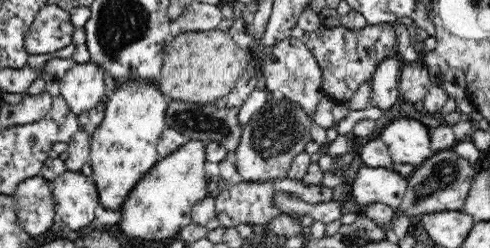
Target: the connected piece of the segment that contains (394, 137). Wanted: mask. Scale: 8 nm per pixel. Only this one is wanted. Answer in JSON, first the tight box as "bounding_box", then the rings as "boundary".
{"bounding_box":[380,118,432,165],"boundary":[[[397,118],[392,121],[384,130],[380,137],[388,147],[392,162],[396,164],[421,165],[432,152],[430,151],[429,128],[416,118]]]}

